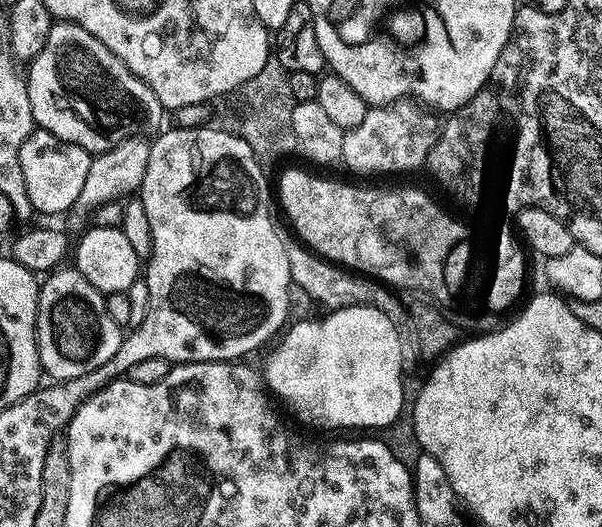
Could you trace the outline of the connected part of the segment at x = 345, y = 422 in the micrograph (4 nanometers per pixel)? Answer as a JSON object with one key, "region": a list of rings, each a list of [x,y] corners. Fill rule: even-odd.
{"region":[[[347,305],[325,315],[319,321],[291,324],[281,334],[282,342],[266,357],[265,388],[306,425],[319,425],[322,429],[388,428],[401,415],[406,401],[406,389],[402,386],[402,348],[392,319],[371,305]]]}

